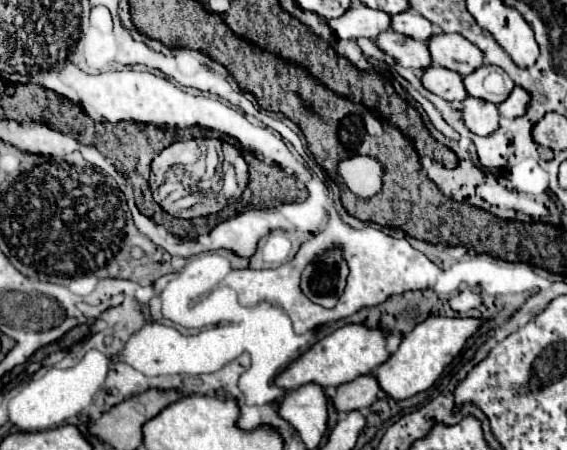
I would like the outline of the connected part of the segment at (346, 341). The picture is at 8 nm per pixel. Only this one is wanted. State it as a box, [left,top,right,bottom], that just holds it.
[275,325,389,391]

